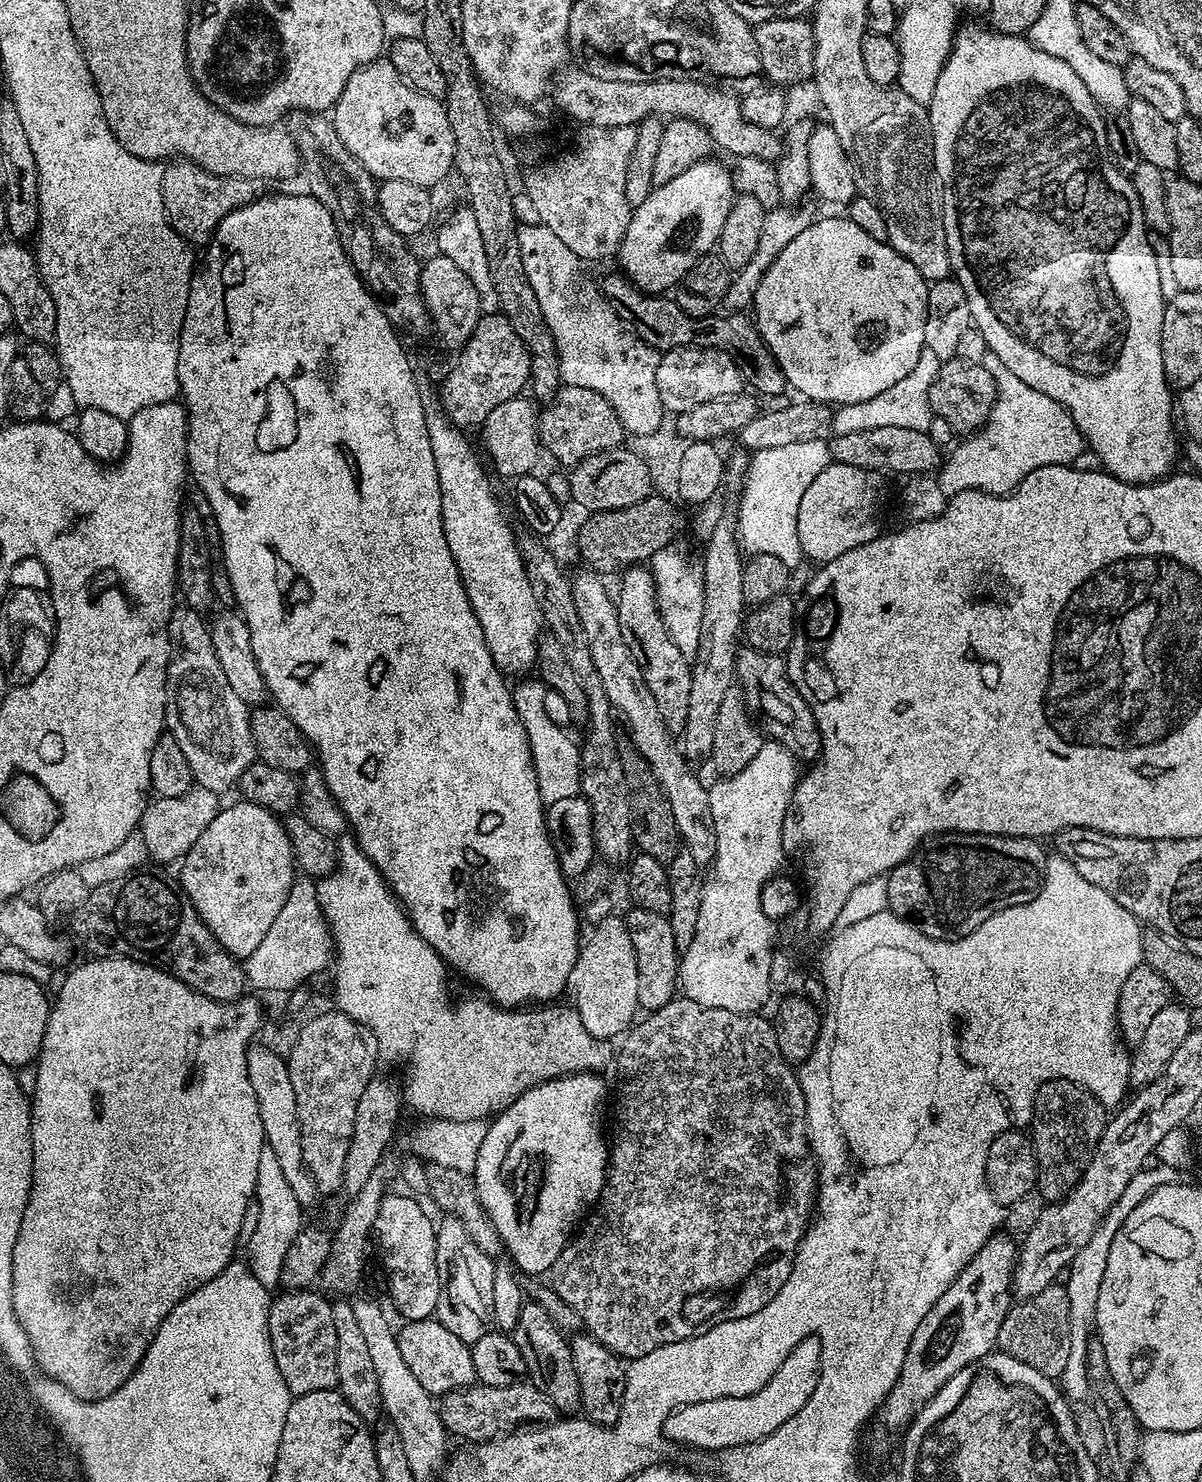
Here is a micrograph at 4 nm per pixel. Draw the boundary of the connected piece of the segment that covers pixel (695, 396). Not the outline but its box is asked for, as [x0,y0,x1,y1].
[658,348,745,414]

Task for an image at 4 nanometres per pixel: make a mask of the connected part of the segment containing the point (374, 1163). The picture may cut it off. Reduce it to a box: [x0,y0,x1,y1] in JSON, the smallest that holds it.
[343,1075,404,1196]

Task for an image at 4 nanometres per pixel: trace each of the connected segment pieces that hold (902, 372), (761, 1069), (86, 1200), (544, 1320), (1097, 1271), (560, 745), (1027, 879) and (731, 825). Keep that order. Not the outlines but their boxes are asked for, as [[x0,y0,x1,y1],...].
[[754,216,929,406],[550,998,818,1361],[12,956,266,1400],[512,1302,582,1414],[1058,1199,1126,1401],[512,678,581,806],[887,832,1049,940],[708,742,798,884]]

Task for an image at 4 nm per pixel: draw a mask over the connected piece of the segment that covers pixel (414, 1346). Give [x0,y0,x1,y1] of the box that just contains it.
[396,1320,476,1398]

